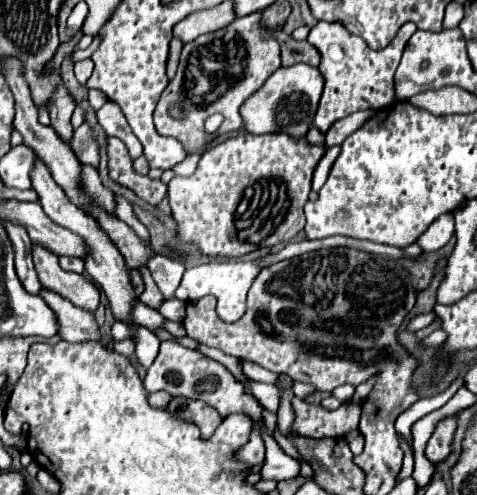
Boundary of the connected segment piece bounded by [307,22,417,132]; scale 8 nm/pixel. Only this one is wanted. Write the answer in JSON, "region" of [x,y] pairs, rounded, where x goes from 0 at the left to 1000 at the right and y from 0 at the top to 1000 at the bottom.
{"region":[[[665,44],[644,81],[669,101],[673,129],[669,141],[681,158],[681,182],[669,206],[669,222],[660,234],[660,255],[673,267],[686,267],[690,255],[748,222],[782,222],[782,218],[807,218],[828,202],[824,182],[824,149],[836,133],[845,97],[862,69],[874,61],[866,44],[853,44],[836,57],[828,81],[803,101],[774,101],[765,93],[765,81],[753,73],[732,69],[732,61],[719,57],[711,44]]]}

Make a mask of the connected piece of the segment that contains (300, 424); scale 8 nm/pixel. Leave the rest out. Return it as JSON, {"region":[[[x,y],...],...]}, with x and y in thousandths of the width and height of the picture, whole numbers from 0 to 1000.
{"region":[[[614,808],[618,824],[618,857],[614,873],[652,885],[681,885],[681,881],[723,881],[727,873],[753,869],[757,848],[757,816],[727,812],[715,816],[706,828],[681,828],[665,816],[644,816],[639,808]]]}

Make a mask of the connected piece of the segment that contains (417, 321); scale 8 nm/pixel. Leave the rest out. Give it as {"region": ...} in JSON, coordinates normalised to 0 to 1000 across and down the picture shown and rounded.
{"region":[[[874,634],[874,638],[866,638],[866,642],[857,646],[853,667],[857,667],[857,671],[870,671],[870,667],[878,667],[878,663],[891,663],[891,659],[904,655],[908,646],[912,646],[912,634]]]}

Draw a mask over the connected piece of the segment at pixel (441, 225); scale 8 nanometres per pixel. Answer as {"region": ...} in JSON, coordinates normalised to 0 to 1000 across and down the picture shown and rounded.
{"region":[[[925,432],[916,444],[908,444],[908,453],[874,481],[874,493],[891,505],[891,509],[908,509],[920,505],[925,497],[933,497],[941,489],[941,481],[950,477],[954,457],[950,457],[950,432]]]}

